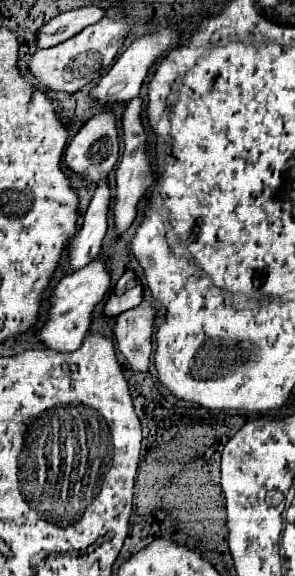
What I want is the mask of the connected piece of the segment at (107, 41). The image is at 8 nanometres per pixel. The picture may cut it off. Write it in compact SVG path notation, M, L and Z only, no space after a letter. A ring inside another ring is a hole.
M103 17L101 21L93 23L91 27L83 29L81 33L77 33L75 37L71 37L65 43L59 43L57 47L51 49L43 49L37 51L31 61L29 61L29 73L39 79L47 89L51 91L65 91L65 93L77 93L79 89L83 89L87 83L93 83L101 71L105 71L113 57L117 55L117 51L121 49L125 35L129 33L129 23L125 17L121 19L109 19Z

